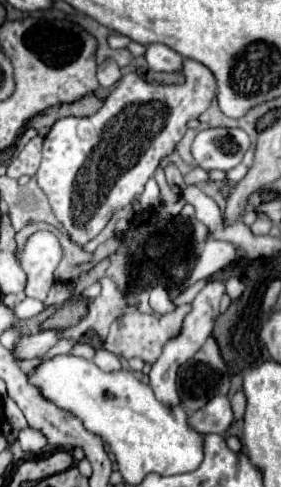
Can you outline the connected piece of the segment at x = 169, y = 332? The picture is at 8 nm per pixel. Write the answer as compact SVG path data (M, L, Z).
M127 304L123 307L121 317L117 317L111 325L109 337L105 339L103 347L113 351L119 357L131 359L131 357L141 357L145 363L155 363L157 357L161 355L163 345L175 337L181 329L183 317L191 311L191 305L183 305L183 309L175 309L173 313L167 313L165 317L153 317L153 315L143 315L137 311L135 305Z

